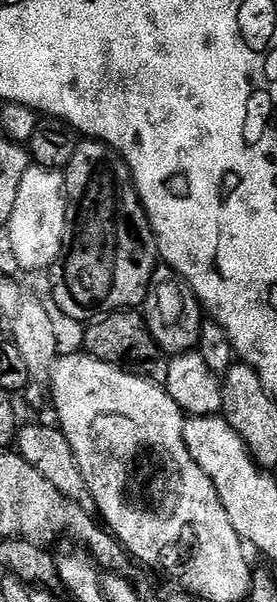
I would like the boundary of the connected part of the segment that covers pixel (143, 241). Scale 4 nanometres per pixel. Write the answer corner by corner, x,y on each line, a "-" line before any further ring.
83,140
67,165
65,189
69,203
65,249
59,261
49,270
51,294
55,297
54,309
59,309
75,322
87,324
115,310
142,307
157,269
157,247
151,221
147,219
143,202
131,181
131,169
123,163
118,150
103,142

